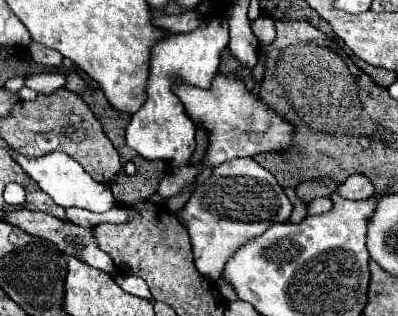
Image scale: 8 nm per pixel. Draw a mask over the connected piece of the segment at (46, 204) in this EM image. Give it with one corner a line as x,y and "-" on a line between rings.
33,181
33,195
27,195
25,207
31,209
31,211
43,211
43,213
49,213
53,217
59,217
63,221
69,221
67,215
65,215
65,209
59,207
59,205
55,205
51,201
51,197
47,197
47,193
43,193
39,189
39,185
35,185
35,181

